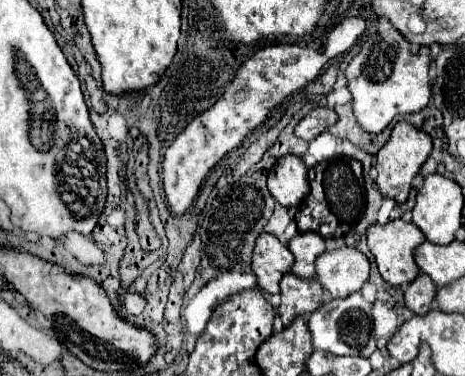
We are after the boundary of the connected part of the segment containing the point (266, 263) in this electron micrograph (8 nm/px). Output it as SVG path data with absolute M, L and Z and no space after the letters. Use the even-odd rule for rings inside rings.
M263 233L255 243L251 267L257 275L259 287L271 295L277 295L281 277L293 267L293 255L285 245L279 243L275 235Z

